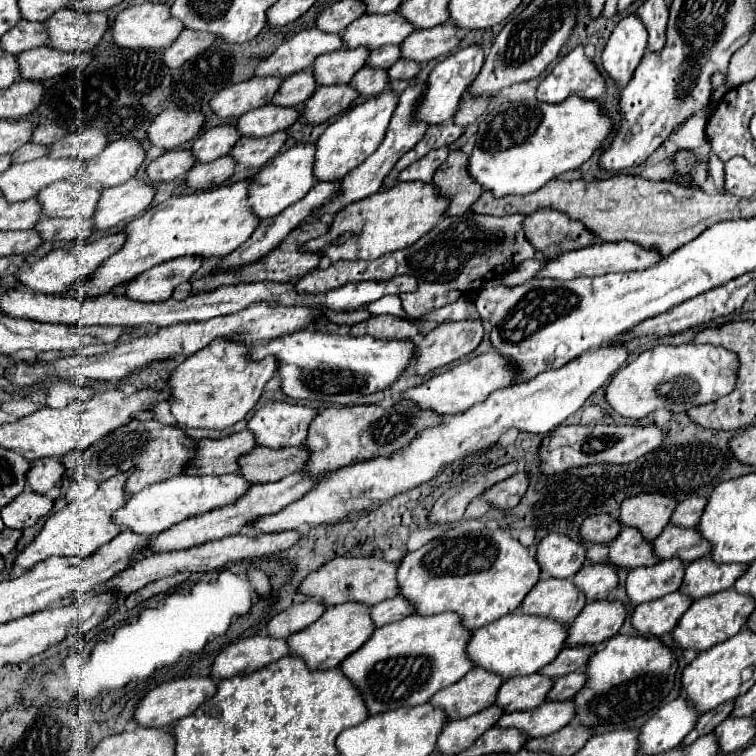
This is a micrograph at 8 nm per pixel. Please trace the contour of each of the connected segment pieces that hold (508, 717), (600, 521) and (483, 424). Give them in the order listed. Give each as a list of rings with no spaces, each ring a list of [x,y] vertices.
[[[563,700],[563,702],[545,702],[537,706],[535,710],[523,710],[523,712],[511,712],[503,714],[497,722],[501,728],[519,728],[527,732],[531,738],[539,736],[549,736],[561,726],[567,726],[573,716],[575,716],[575,702],[573,700]]]
[[[595,514],[589,516],[581,526],[581,540],[583,542],[611,542],[621,532],[619,518],[611,514]]]
[[[605,344],[597,350],[581,354],[581,358],[567,362],[563,368],[547,370],[541,376],[535,376],[533,380],[511,388],[501,388],[469,410],[451,418],[443,418],[439,426],[421,430],[407,446],[395,450],[391,456],[377,456],[325,474],[303,498],[291,502],[277,514],[267,514],[253,520],[249,526],[257,532],[283,532],[301,530],[303,524],[337,524],[353,514],[369,512],[373,504],[389,502],[393,496],[409,492],[433,480],[445,464],[495,446],[497,440],[511,428],[519,432],[547,434],[557,428],[567,416],[575,414],[583,406],[583,402],[607,382],[619,370],[619,366],[625,364],[629,352],[631,350],[623,344]]]

